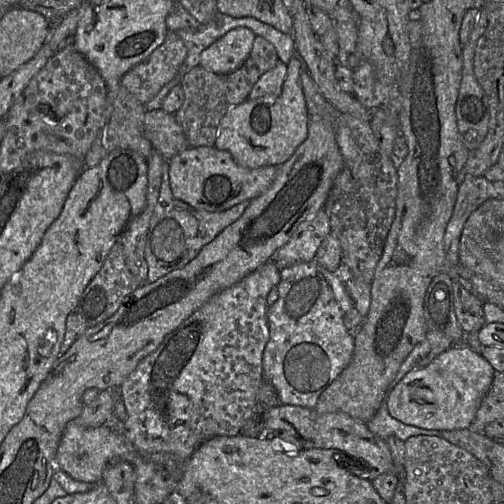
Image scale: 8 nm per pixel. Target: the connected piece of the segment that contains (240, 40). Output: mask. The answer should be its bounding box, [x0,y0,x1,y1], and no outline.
[199,28,256,74]

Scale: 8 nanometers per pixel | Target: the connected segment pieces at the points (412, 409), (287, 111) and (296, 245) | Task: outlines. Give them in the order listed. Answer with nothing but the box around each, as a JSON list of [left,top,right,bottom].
[[388,346,496,430],[214,52,309,168],[272,210,330,269]]

